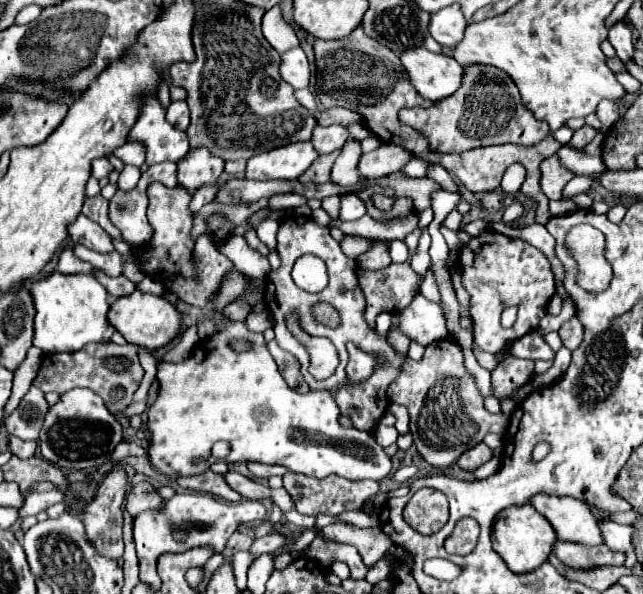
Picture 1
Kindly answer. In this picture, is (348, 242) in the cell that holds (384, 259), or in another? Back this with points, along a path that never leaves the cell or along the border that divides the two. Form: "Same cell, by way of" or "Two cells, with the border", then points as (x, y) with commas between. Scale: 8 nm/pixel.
Two cells, with the border (355, 259), (363, 255), (364, 252), (367, 252), (369, 250), (369, 247), (371, 247), (371, 241)

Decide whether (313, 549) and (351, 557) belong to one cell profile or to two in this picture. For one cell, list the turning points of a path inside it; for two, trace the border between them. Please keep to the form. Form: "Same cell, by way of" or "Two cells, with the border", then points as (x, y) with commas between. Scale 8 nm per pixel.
Same cell, by way of (332, 552)

